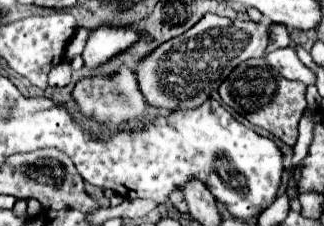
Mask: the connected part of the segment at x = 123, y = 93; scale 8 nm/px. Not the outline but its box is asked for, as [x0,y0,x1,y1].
[73,67,145,125]

